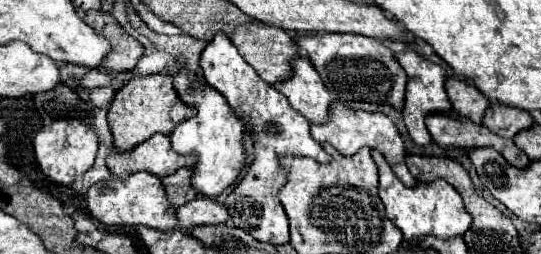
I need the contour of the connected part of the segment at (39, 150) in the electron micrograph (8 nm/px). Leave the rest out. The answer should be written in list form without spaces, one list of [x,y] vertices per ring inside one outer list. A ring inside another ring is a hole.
[[[62,119],[54,121],[48,129],[42,129],[34,137],[34,155],[40,165],[40,171],[44,177],[56,185],[70,185],[78,177],[82,177],[92,165],[98,151],[98,139],[92,131],[92,127],[86,127],[78,119]]]

